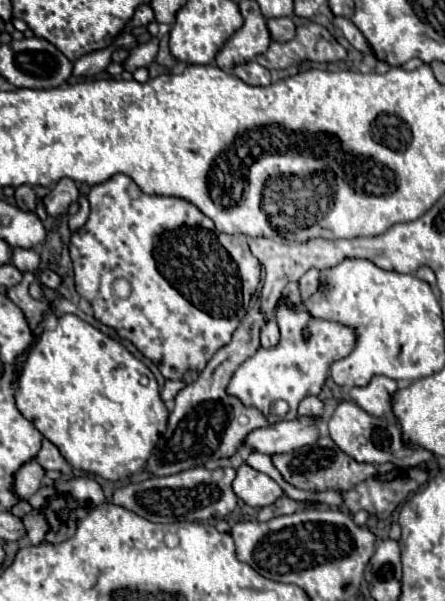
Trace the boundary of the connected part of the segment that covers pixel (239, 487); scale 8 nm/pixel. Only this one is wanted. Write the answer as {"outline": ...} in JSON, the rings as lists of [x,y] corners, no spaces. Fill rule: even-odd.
{"outline":[[[242,464],[238,468],[232,488],[240,500],[244,500],[248,506],[254,506],[254,508],[270,506],[284,494],[282,488],[270,476],[256,472],[248,464]]]}

